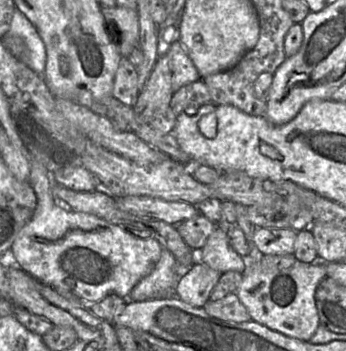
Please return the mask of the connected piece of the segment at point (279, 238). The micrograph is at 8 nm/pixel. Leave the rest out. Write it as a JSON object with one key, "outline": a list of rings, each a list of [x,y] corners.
{"outline":[[[256,228],[252,242],[263,255],[294,253],[297,232],[287,228]]]}

